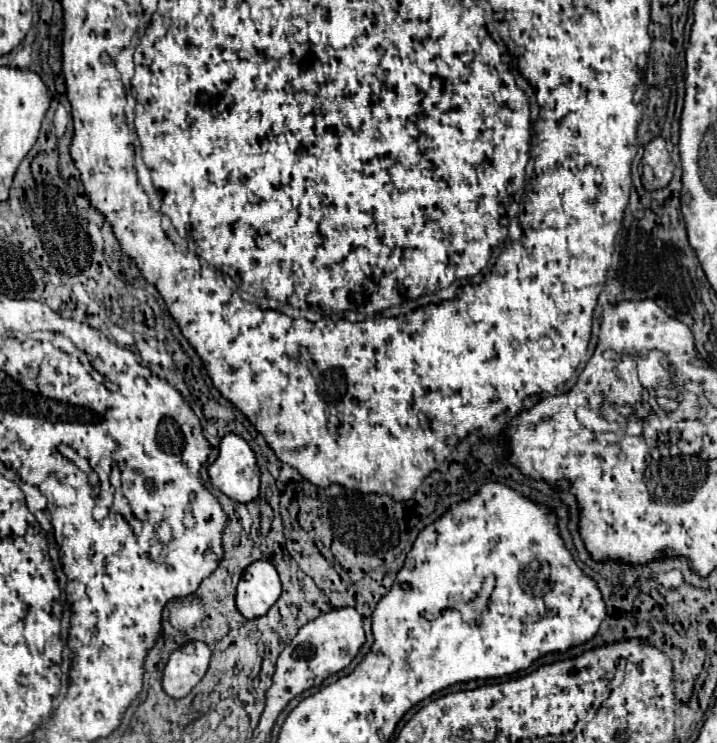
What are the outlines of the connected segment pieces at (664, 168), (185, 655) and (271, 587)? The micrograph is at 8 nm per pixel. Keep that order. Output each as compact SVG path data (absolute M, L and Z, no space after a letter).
M658 136L658 138L654 138L652 142L646 144L642 164L652 166L652 170L654 170L654 182L652 182L652 188L648 188L648 190L660 190L672 180L674 162L670 158L670 152L666 148L664 138Z
M194 642L192 652L174 650L162 672L162 688L172 698L186 696L206 674L210 664L210 648L204 642Z
M268 560L252 562L246 572L250 578L240 578L238 582L236 608L244 618L258 618L264 616L280 598L280 578Z

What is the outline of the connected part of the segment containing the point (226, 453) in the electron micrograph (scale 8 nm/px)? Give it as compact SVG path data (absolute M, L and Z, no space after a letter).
M236 434L220 440L218 456L208 466L212 486L222 490L230 500L248 504L260 492L260 470L248 442Z

